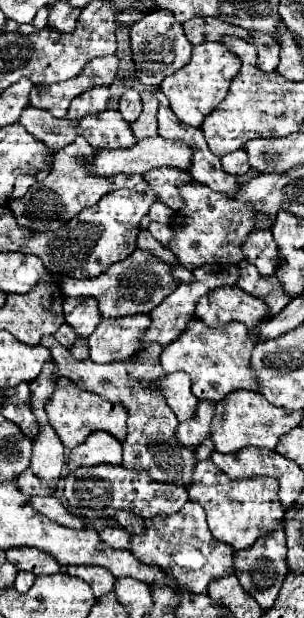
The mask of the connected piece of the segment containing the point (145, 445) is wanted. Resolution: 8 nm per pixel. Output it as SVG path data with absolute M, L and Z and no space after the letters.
M43 337L41 345L51 351L51 357L57 363L61 377L71 379L81 389L103 395L105 399L121 401L129 409L127 439L123 443L121 467L145 471L145 473L149 473L149 477L153 481L159 481L159 483L175 483L175 485L191 487L193 469L197 465L195 451L189 447L183 447L175 439L175 429L177 429L179 421L175 419L175 413L171 411L171 407L167 407L167 401L157 385L157 381L167 375L159 363L159 355L163 353L165 345L151 343L151 347L139 351L131 359L113 361L113 363L105 363L105 365L93 363L91 359L85 359L85 361L71 359L69 349L63 347L59 341L55 341L53 337Z

